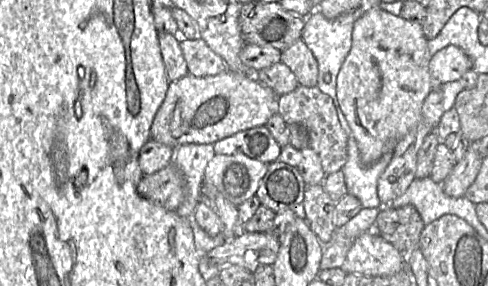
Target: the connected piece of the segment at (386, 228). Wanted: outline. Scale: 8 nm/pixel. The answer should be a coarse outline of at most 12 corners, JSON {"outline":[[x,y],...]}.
{"outline":[[413,205],[383,207],[378,235],[407,255],[425,224]]}

